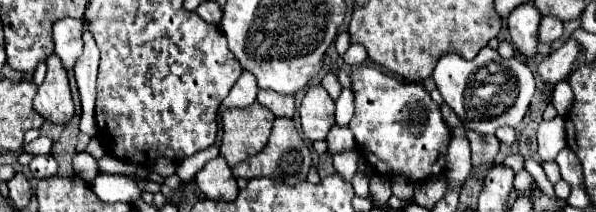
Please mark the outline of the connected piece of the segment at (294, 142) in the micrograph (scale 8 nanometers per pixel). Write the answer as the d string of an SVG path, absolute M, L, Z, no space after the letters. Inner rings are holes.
M277 117L275 123L273 123L269 143L263 147L263 151L259 151L259 155L235 165L233 175L235 177L245 177L245 179L271 177L271 179L279 179L279 181L285 181L289 185L295 185L295 183L301 183L307 177L309 167L311 167L311 151L307 149L307 145L303 143L301 135L297 133L293 119Z

